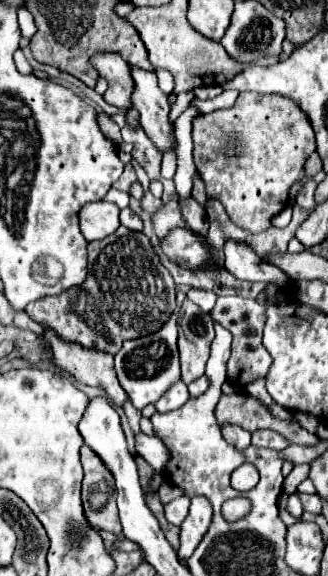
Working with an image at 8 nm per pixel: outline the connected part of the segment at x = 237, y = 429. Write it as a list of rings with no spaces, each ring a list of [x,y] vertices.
[[[223,424],[221,426],[221,432],[223,432],[223,438],[235,446],[235,448],[247,448],[251,444],[251,438],[249,438],[249,432],[243,430],[241,426],[237,424]]]

